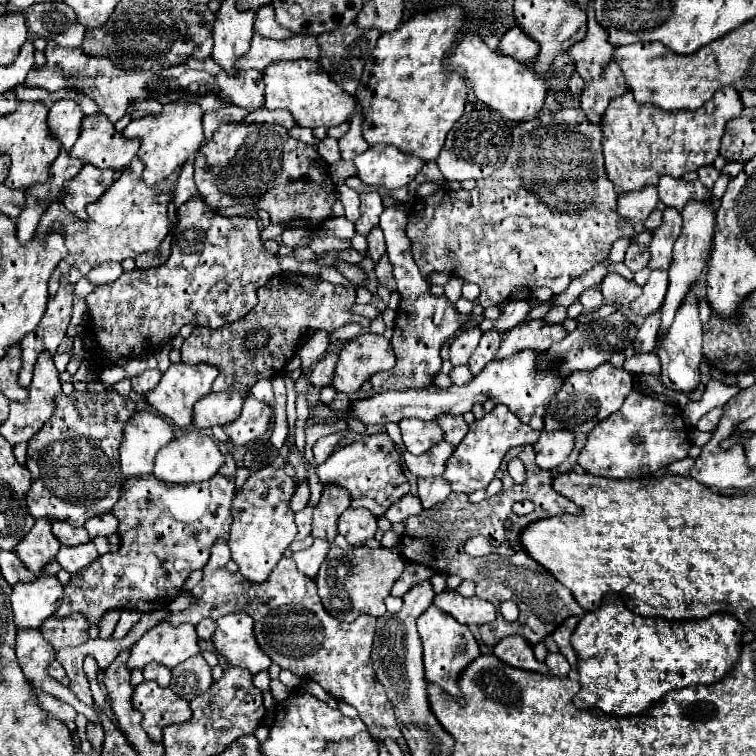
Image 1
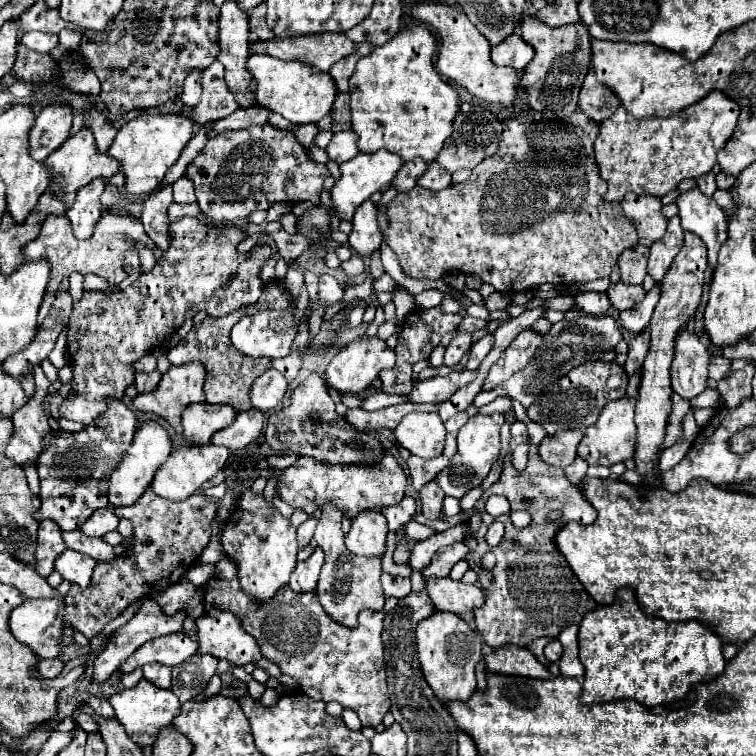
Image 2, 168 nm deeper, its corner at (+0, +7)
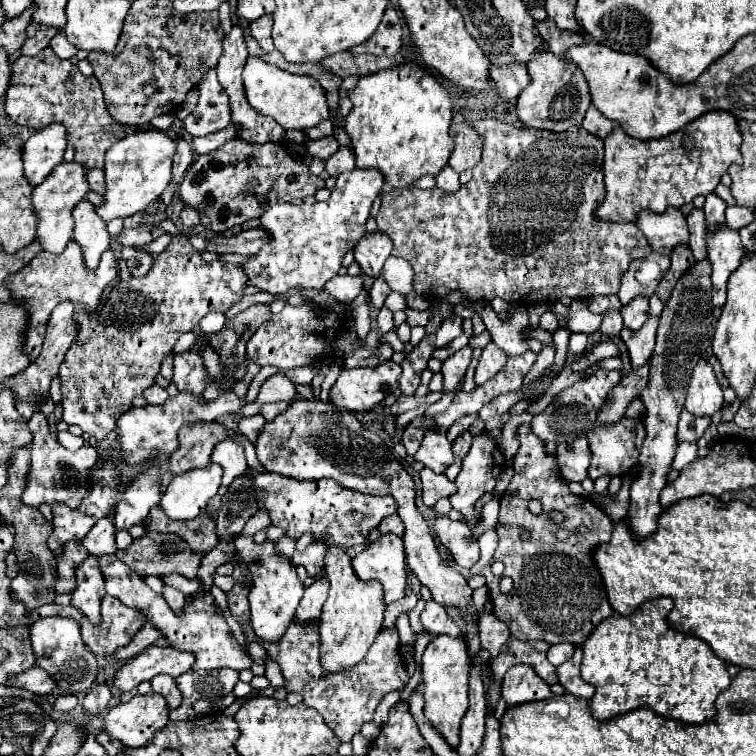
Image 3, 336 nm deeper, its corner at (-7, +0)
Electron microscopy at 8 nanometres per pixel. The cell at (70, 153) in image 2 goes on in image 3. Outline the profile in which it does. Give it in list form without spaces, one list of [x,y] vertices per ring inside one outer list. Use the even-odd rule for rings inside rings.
[[[61,162],[55,166],[55,170],[45,178],[43,184],[33,188],[31,202],[33,202],[33,212],[37,216],[37,232],[35,238],[39,240],[41,248],[51,254],[61,254],[67,246],[67,242],[73,236],[73,218],[71,210],[75,204],[89,192],[89,184],[85,180],[85,166],[77,162]]]

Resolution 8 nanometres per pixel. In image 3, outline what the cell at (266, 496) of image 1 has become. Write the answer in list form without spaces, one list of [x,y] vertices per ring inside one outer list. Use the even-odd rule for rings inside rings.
[[[235,538],[235,546],[241,558],[247,562],[249,570],[253,572],[253,584],[249,592],[251,628],[257,634],[257,638],[265,642],[279,642],[279,638],[283,638],[283,634],[287,632],[289,622],[295,620],[295,610],[303,596],[303,584],[295,574],[295,566],[291,566],[289,558],[277,556],[275,542],[267,540],[263,544],[255,544],[253,538]],[[255,558],[259,558],[261,562],[255,564]]]

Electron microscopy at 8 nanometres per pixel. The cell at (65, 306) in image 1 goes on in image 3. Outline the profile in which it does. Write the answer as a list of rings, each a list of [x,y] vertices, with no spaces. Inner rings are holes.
[[[63,302],[63,304],[59,304],[55,310],[53,310],[53,314],[51,314],[51,318],[49,318],[49,322],[47,322],[47,330],[45,330],[45,338],[43,338],[43,346],[41,346],[41,354],[37,356],[37,360],[31,364],[31,366],[27,366],[21,374],[15,374],[13,378],[7,378],[3,384],[1,384],[1,388],[9,388],[9,390],[13,390],[13,394],[15,394],[15,408],[19,410],[19,414],[23,416],[23,418],[31,418],[33,416],[33,412],[37,412],[41,406],[43,406],[43,400],[49,396],[49,384],[51,384],[51,380],[57,376],[57,372],[59,372],[59,366],[61,366],[61,362],[65,360],[65,352],[67,352],[67,348],[73,344],[73,340],[77,338],[77,324],[75,324],[75,320],[73,320],[73,304],[71,302]]]

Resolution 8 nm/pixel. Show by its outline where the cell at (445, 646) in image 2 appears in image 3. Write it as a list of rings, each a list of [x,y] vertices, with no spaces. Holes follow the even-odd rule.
[[[437,636],[431,640],[423,654],[423,682],[425,682],[425,718],[441,734],[441,738],[455,750],[459,746],[459,726],[467,712],[467,688],[469,688],[469,654],[463,638]]]

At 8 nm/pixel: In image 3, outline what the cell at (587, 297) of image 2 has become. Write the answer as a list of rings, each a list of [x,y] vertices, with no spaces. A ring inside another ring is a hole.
[[[609,310],[607,314],[603,314],[603,324],[599,328],[605,336],[619,336],[619,332],[623,330],[623,318],[617,310]]]

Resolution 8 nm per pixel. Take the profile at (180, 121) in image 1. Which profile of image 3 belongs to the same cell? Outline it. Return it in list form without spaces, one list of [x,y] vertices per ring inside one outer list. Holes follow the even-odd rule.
[[[139,130],[115,142],[105,152],[105,194],[103,204],[95,210],[103,222],[115,218],[129,218],[143,212],[149,202],[159,198],[171,182],[171,162],[175,156],[175,140],[159,130]]]

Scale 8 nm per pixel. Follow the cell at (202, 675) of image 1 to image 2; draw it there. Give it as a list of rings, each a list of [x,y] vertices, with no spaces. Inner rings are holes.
[[[194,653],[172,667],[172,693],[178,695],[180,703],[204,693],[210,677],[216,673],[216,665],[218,659],[212,659],[212,655]]]

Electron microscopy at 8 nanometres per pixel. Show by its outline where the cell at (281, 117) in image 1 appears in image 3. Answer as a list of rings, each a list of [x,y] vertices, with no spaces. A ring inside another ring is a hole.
[[[227,126],[223,130],[219,130],[217,134],[209,134],[203,138],[193,138],[193,148],[197,150],[197,154],[209,154],[213,150],[217,150],[219,146],[223,146],[225,142],[233,140],[237,136],[237,128],[235,126]]]

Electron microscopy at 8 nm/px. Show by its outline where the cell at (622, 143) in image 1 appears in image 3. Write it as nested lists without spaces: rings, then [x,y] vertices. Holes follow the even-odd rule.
[[[707,112],[687,128],[659,140],[635,140],[617,126],[605,138],[605,200],[597,218],[605,222],[635,222],[641,210],[663,214],[669,206],[681,208],[695,196],[715,190],[733,162],[741,162],[737,118],[727,112]]]

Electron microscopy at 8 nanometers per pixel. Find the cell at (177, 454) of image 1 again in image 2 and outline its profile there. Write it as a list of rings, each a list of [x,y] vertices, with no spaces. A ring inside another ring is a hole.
[[[184,443],[180,447],[176,447],[170,453],[170,457],[166,459],[164,467],[160,467],[160,471],[156,471],[154,481],[152,481],[152,489],[162,499],[184,501],[186,497],[196,493],[206,481],[210,481],[226,465],[228,457],[230,457],[230,451],[226,447],[220,447],[214,443],[206,443],[204,447],[196,447],[194,443]]]

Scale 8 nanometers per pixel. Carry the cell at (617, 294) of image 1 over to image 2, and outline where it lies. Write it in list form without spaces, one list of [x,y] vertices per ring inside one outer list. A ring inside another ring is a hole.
[[[618,281],[618,283],[614,283],[614,285],[608,287],[606,295],[608,295],[610,303],[612,303],[616,309],[624,311],[624,309],[630,309],[630,307],[634,307],[636,303],[640,303],[640,301],[644,299],[646,291],[644,291],[642,285],[626,285],[624,281]]]

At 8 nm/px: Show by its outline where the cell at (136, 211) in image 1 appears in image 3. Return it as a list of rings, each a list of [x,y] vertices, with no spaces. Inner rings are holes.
[[[71,240],[69,246],[63,250],[63,254],[55,256],[49,252],[39,252],[23,270],[15,272],[7,284],[13,284],[11,296],[15,302],[23,304],[23,308],[29,314],[29,322],[27,322],[27,336],[25,336],[25,354],[29,356],[29,362],[33,362],[41,350],[43,344],[43,336],[45,336],[45,326],[49,320],[49,314],[53,312],[53,308],[61,302],[73,302],[73,304],[85,304],[87,308],[97,308],[101,306],[99,298],[103,288],[117,276],[117,262],[111,250],[107,250],[99,262],[97,270],[87,270],[83,266],[83,256],[81,256],[81,248]]]

